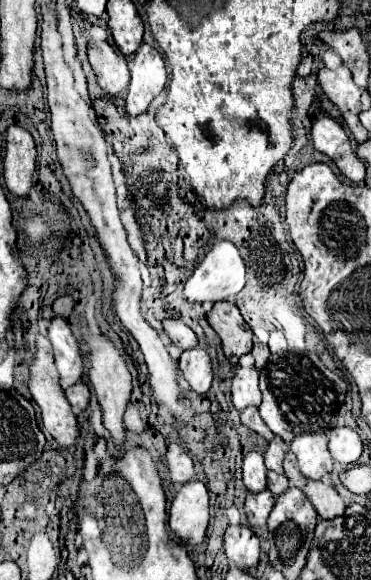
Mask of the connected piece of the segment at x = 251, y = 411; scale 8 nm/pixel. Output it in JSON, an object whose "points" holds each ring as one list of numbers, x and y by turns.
{"points":[[246,407,246,409,242,411,242,423,244,423,246,427,250,427,252,431,256,431,258,435,262,435,266,441,272,441,272,439,274,439,274,433,264,425,262,417,258,415,258,407]]}

